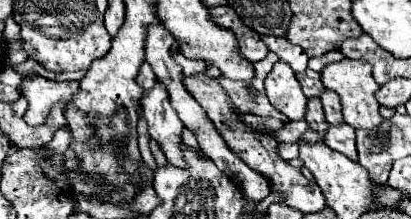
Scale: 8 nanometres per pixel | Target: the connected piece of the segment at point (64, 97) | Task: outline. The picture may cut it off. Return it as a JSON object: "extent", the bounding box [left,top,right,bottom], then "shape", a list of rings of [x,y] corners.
{"extent":[19,72,79,126],"shape":[[[29,72],[29,74],[23,74],[23,82],[19,90],[29,102],[29,108],[25,112],[25,122],[29,126],[41,126],[47,122],[51,108],[57,102],[63,102],[65,106],[69,104],[69,100],[79,92],[79,82],[73,82],[73,80],[55,82],[35,72]]]}

